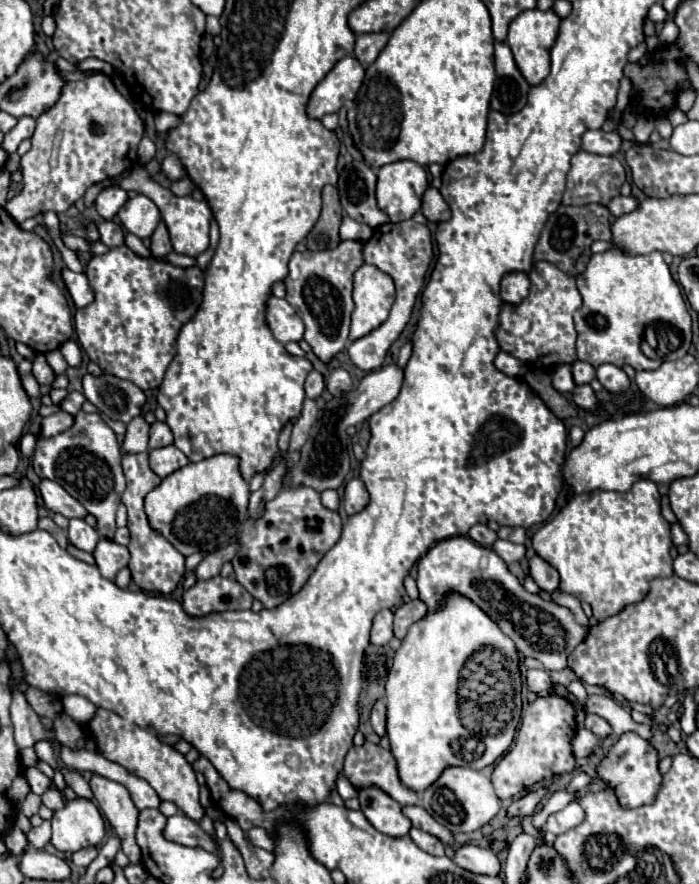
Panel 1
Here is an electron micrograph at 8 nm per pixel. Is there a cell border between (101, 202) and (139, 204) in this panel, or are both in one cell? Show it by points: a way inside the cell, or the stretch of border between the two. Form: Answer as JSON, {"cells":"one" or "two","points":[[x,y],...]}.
{"cells":"two","points":[[116,219],[118,211],[124,206],[124,203],[126,203],[131,194]]}

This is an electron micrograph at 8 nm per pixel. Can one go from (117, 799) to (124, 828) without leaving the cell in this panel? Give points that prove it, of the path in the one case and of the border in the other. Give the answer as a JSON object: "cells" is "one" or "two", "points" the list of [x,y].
{"cells":"one","points":[[119,822]]}

